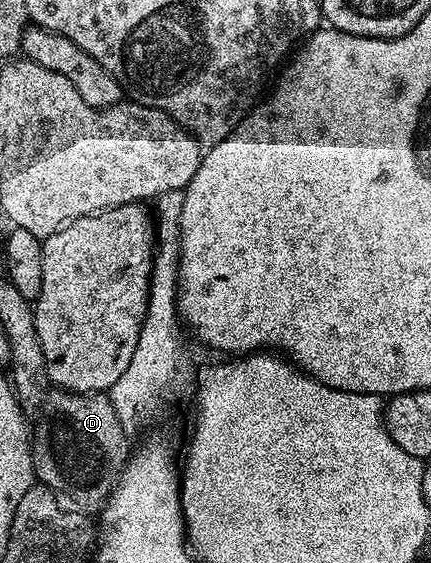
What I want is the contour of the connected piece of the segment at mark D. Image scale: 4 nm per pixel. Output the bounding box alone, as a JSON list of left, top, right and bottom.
[31,388,131,511]

